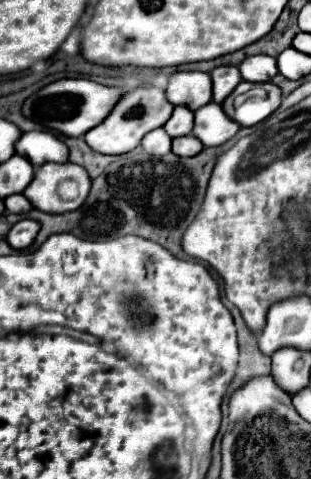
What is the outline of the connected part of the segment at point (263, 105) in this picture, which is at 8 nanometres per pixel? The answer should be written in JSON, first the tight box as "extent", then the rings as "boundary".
{"extent":[221,82,281,126],"boundary":[[[241,82],[233,90],[233,94],[227,96],[225,102],[221,104],[225,114],[229,114],[229,118],[233,118],[239,126],[255,126],[255,124],[259,124],[269,114],[273,114],[281,104],[281,90],[273,82],[265,82],[263,88],[267,90],[267,98],[249,98],[239,108],[233,108],[233,98],[237,94],[241,94],[241,92],[247,92],[249,88],[253,88],[251,82]]]}

